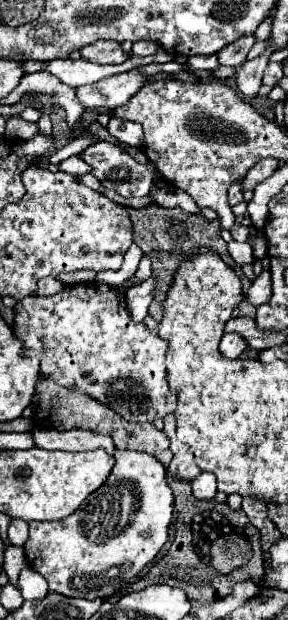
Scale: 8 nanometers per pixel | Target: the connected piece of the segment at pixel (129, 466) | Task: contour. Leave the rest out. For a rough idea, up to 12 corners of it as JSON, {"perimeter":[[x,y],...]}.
{"perimeter":[[115,451],[73,515],[29,523],[49,593],[89,601],[167,543],[165,467]]}

